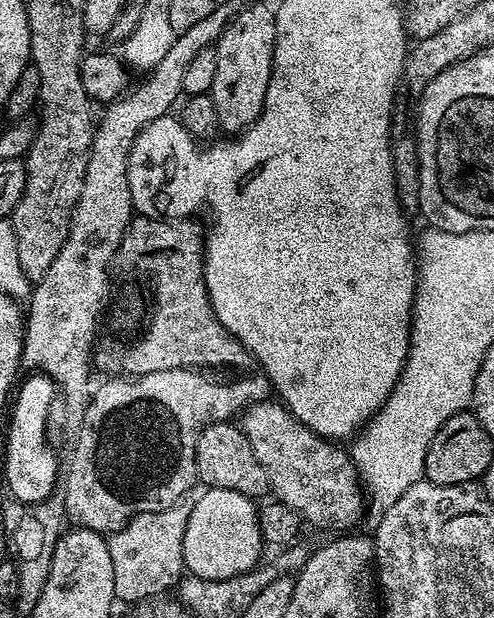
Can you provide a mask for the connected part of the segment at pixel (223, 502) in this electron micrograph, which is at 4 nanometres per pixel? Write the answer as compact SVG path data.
M206 489L203 497L199 496L192 507L191 517L188 519L187 530L183 539L183 563L187 574L194 574L200 579L226 580L242 573L249 573L259 564L258 556L264 549L261 529L258 526L258 512L255 502L251 498L240 495L240 491L227 489Z

